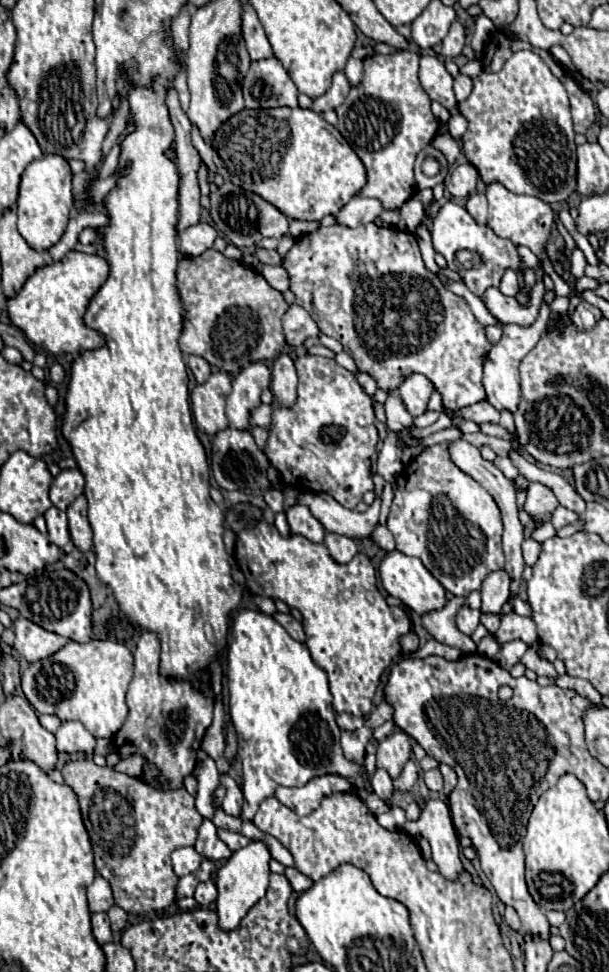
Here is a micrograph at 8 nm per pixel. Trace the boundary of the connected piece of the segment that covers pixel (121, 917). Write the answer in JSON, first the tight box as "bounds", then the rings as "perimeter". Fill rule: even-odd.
{"bounds":[107,905,127,933],"perimeter":[[[113,905],[107,911],[107,915],[109,915],[109,921],[111,921],[111,931],[113,933],[119,933],[119,931],[125,929],[125,925],[127,925],[127,913],[123,909],[119,909],[117,905]]]}

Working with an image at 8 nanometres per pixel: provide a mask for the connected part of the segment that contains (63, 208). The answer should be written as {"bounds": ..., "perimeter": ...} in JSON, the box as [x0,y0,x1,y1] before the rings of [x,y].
{"bounds":[19,153,73,249],"perimeter":[[[45,153],[41,159],[33,161],[21,175],[19,185],[19,233],[33,249],[49,249],[55,245],[69,221],[69,211],[73,207],[71,193],[71,167],[69,163],[55,153]]]}

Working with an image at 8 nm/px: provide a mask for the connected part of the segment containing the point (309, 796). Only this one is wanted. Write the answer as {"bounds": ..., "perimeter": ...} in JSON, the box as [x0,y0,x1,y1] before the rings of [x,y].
{"bounds":[275,775,351,815],"perimeter":[[[319,775],[303,787],[277,787],[275,797],[297,815],[307,815],[319,807],[319,801],[333,791],[351,791],[349,779],[341,775]]]}

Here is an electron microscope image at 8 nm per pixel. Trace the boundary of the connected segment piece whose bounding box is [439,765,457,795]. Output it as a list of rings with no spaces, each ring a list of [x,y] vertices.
[[[439,765],[439,769],[441,769],[441,773],[443,773],[443,779],[445,779],[445,795],[449,795],[451,793],[451,789],[457,785],[457,775],[455,775],[455,771],[449,767],[449,765]]]

